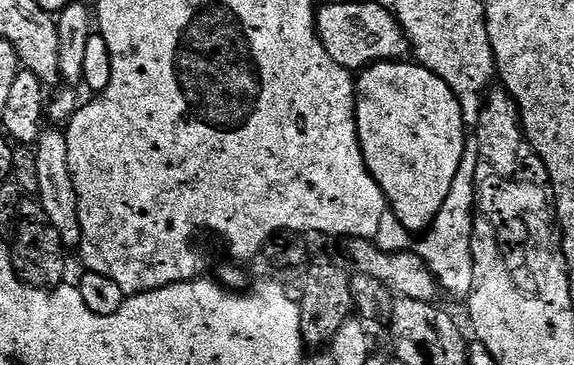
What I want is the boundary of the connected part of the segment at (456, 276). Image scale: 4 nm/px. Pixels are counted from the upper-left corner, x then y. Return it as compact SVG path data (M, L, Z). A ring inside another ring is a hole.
M474 133L465 138L462 162L451 183L450 192L439 208L438 215L432 220L425 232L426 239L418 246L418 252L427 264L432 276L436 278L439 288L460 299L467 300L473 289L473 219L476 203L476 173L478 163L478 139Z

